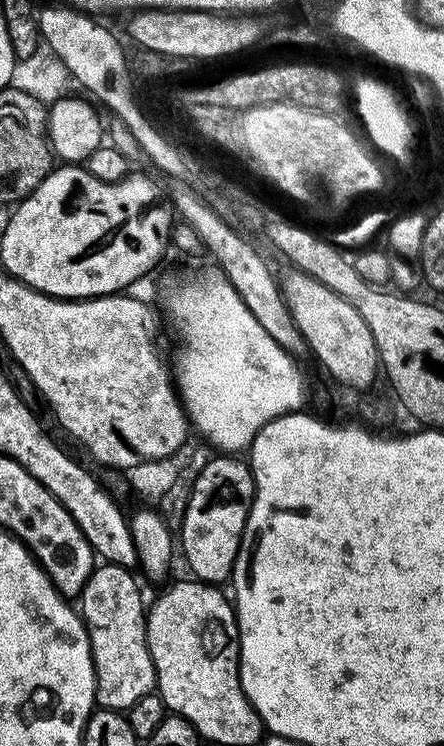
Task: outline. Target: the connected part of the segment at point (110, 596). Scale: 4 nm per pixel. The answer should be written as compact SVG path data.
M101 563L93 569L78 600L81 616L91 638L91 656L95 668L95 700L99 708L112 711L128 711L140 698L153 693L156 686L156 671L150 658L148 640L145 638L147 620L146 602L142 600L140 588L129 569L117 564Z

